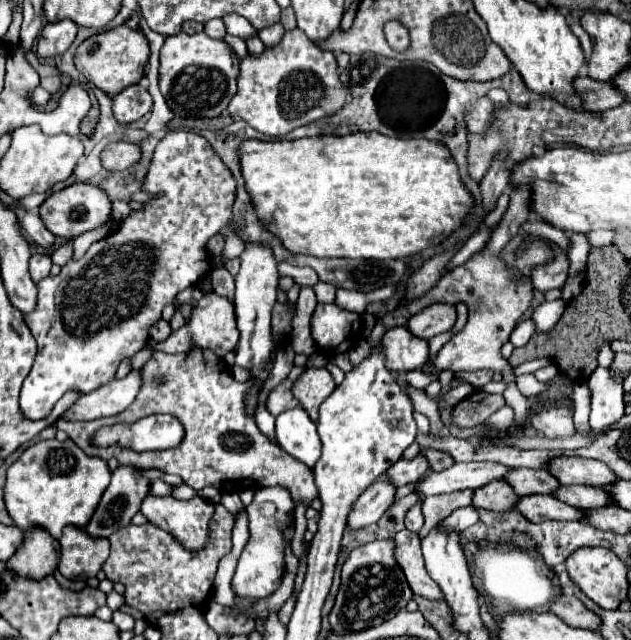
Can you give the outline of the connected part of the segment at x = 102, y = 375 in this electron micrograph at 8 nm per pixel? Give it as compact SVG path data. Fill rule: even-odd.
M168 132L154 150L152 164L142 182L142 192L150 196L142 204L142 210L132 210L132 214L122 220L112 234L94 242L80 260L68 260L58 276L48 276L36 284L36 308L34 312L24 314L24 322L38 342L36 362L20 392L20 410L28 420L46 418L68 390L86 394L110 382L116 374L118 362L122 358L132 358L146 346L150 328L162 320L164 306L172 304L178 292L198 284L212 268L206 244L230 222L236 178L226 164L218 160L210 142L196 132Z

